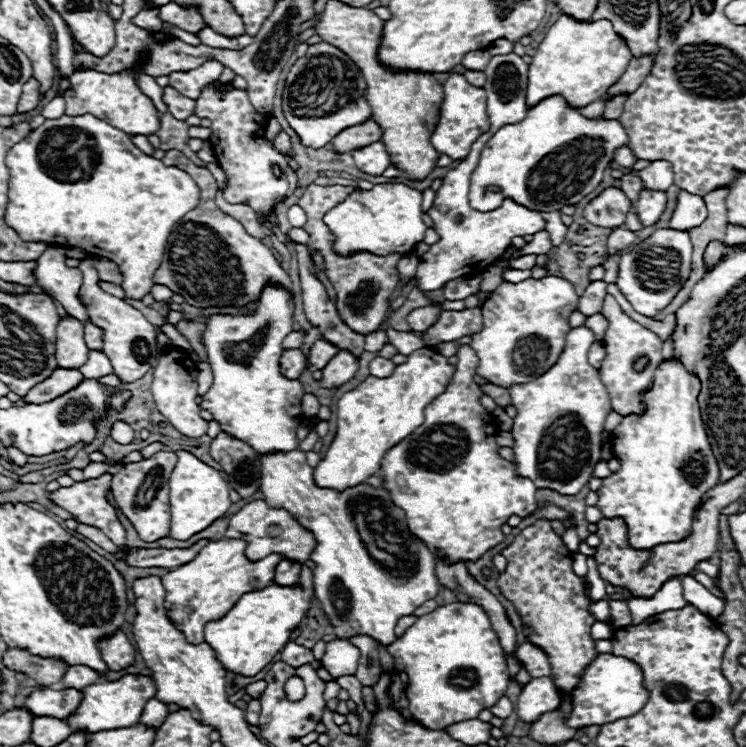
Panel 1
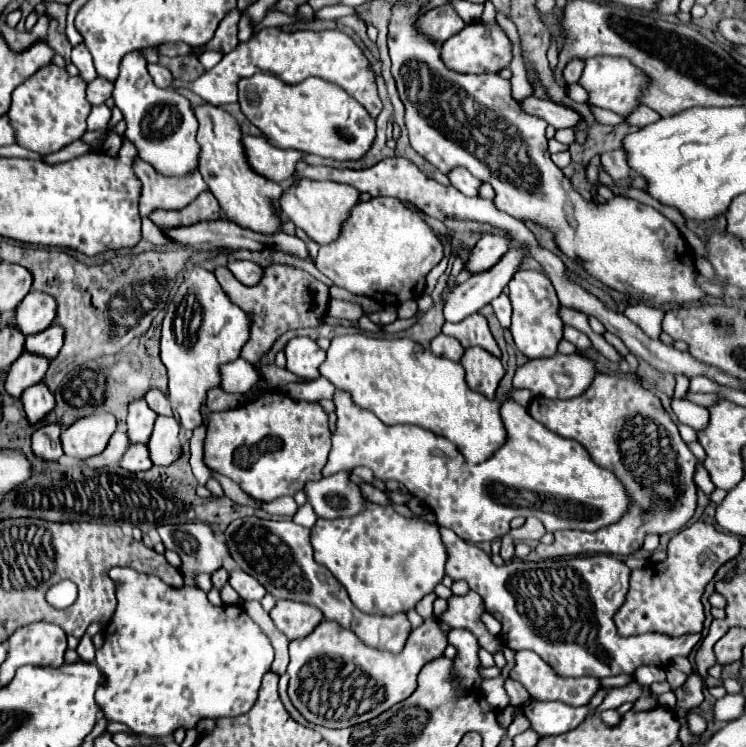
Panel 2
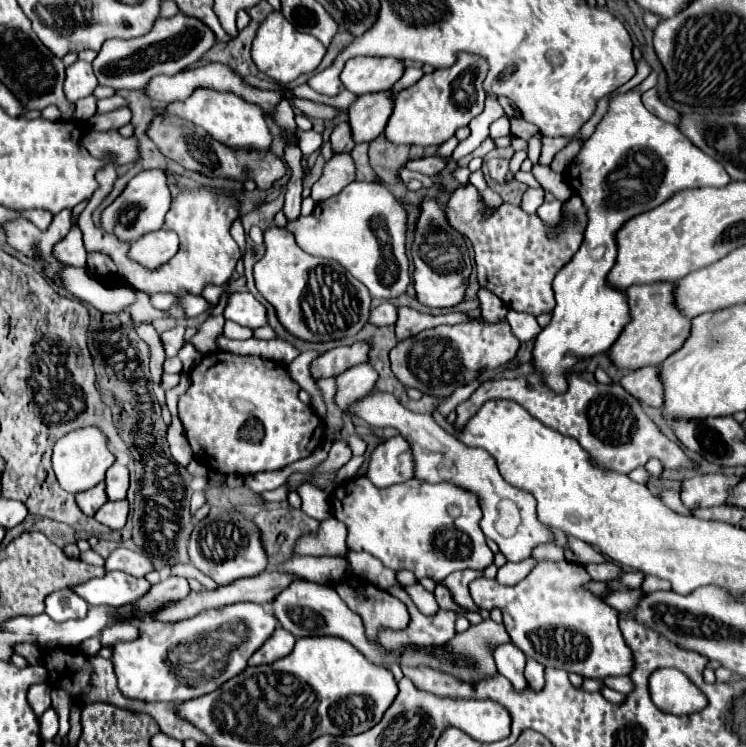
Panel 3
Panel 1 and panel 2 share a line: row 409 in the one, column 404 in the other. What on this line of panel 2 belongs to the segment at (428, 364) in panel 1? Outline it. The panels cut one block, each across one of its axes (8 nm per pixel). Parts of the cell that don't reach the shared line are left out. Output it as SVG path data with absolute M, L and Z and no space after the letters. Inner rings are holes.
M364 334L336 336L328 348L326 362L320 366L320 376L328 378L336 390L348 392L356 406L370 410L384 424L412 424L448 438L456 444L458 452L468 464L480 464L488 460L508 440L504 422L500 418L500 400L490 400L478 392L472 392L464 382L464 368L460 362L438 358L410 338L370 338Z

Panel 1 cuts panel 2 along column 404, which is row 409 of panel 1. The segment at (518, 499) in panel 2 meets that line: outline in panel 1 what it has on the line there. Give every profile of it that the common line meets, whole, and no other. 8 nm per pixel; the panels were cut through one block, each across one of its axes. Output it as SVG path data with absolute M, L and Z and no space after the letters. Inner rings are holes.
M462 344L456 352L458 364L452 378L452 384L444 394L434 398L424 414L424 424L392 446L382 462L380 476L384 478L384 488L392 490L392 500L408 514L408 528L416 534L434 554L438 552L448 562L456 562L458 558L464 560L478 560L488 548L500 544L504 540L502 524L508 516L518 514L526 516L536 510L536 486L530 478L520 478L516 474L516 466L498 454L496 436L488 434L492 422L492 414L482 406L480 398L484 392L474 382L478 356L470 344Z

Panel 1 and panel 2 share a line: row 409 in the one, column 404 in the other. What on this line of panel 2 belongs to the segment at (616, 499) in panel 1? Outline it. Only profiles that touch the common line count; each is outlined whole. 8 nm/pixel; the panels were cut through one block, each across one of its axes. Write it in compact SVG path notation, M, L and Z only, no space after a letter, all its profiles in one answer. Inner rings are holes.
M428 618L428 620L424 620L424 624L422 624L422 626L420 626L420 628L416 628L416 630L412 630L412 632L410 632L410 636L408 636L408 642L406 642L406 646L404 646L404 650L402 650L402 652L400 652L400 654L390 654L390 652L384 652L384 650L376 650L376 648L370 648L370 646L364 646L364 644L362 644L362 642L360 642L360 640L358 640L358 638L356 638L356 634L354 634L354 632L352 632L352 630L346 630L346 628L342 628L342 626L340 626L340 624L336 624L336 622L328 622L328 620L322 620L322 622L320 622L320 624L318 624L318 626L316 626L316 628L314 628L314 632L312 632L312 634L310 634L310 636L306 636L306 638L302 638L302 640L292 640L292 642L290 642L290 664L288 664L288 676L290 676L290 682L288 682L288 696L290 696L290 700L292 700L292 704L294 704L294 706L296 706L296 710L298 710L298 712L300 712L300 714L302 714L302 716L304 716L304 718L306 718L306 720L308 720L308 722L312 722L312 724L318 724L318 722L320 722L320 724L322 724L322 726L326 726L326 728L348 728L348 726L354 726L354 724L356 724L356 722L358 722L358 720L360 720L360 722L362 722L362 720L370 720L370 718L374 718L374 716L378 716L378 714L382 714L382 712L384 712L384 710L388 710L388 708L392 708L392 706L394 706L394 704L398 704L398 702L402 702L402 700L406 700L406 698L408 698L408 696L410 696L410 694L412 694L412 692L414 692L414 690L416 690L416 676L418 676L418 672L420 672L420 668L422 668L422 666L424 666L424 664L426 664L426 662L428 662L428 660L434 660L434 658L436 658L436 656L440 656L440 654L442 654L442 652L444 652L444 648L446 648L446 646L448 646L448 642L446 642L446 636L444 636L444 634L442 634L442 632L440 632L440 628L438 628L438 620L434 620L434 618ZM318 652L321 652L321 656L327 656L332 660L340 658L345 663L351 662L352 664L354 664L354 666L356 666L356 668L360 668L360 670L362 670L362 672L364 672L364 674L366 674L366 676L368 676L368 678L372 678L372 680L374 680L374 684L372 684L372 688L368 688L368 692L364 692L364 694L360 694L360 696L352 696L352 694L350 694L350 698L352 698L352 702L356 702L356 704L348 704L348 702L346 702L346 700L342 700L342 702L340 702L340 706L338 706L338 710L310 710L310 708L308 708L308 706L306 706L306 704L300 704L300 676L298 676L298 674L300 674L300 668L304 668L304 664L308 664L311 660L313 660L314 658L317 658Z

